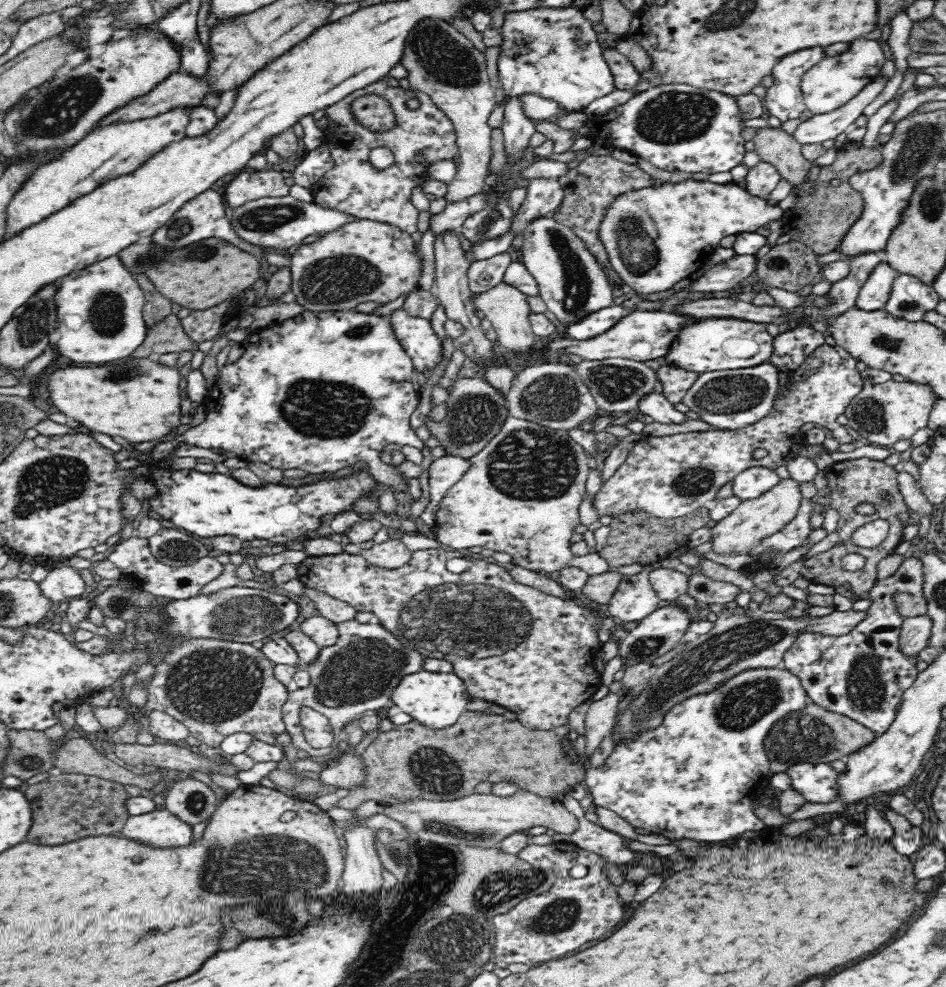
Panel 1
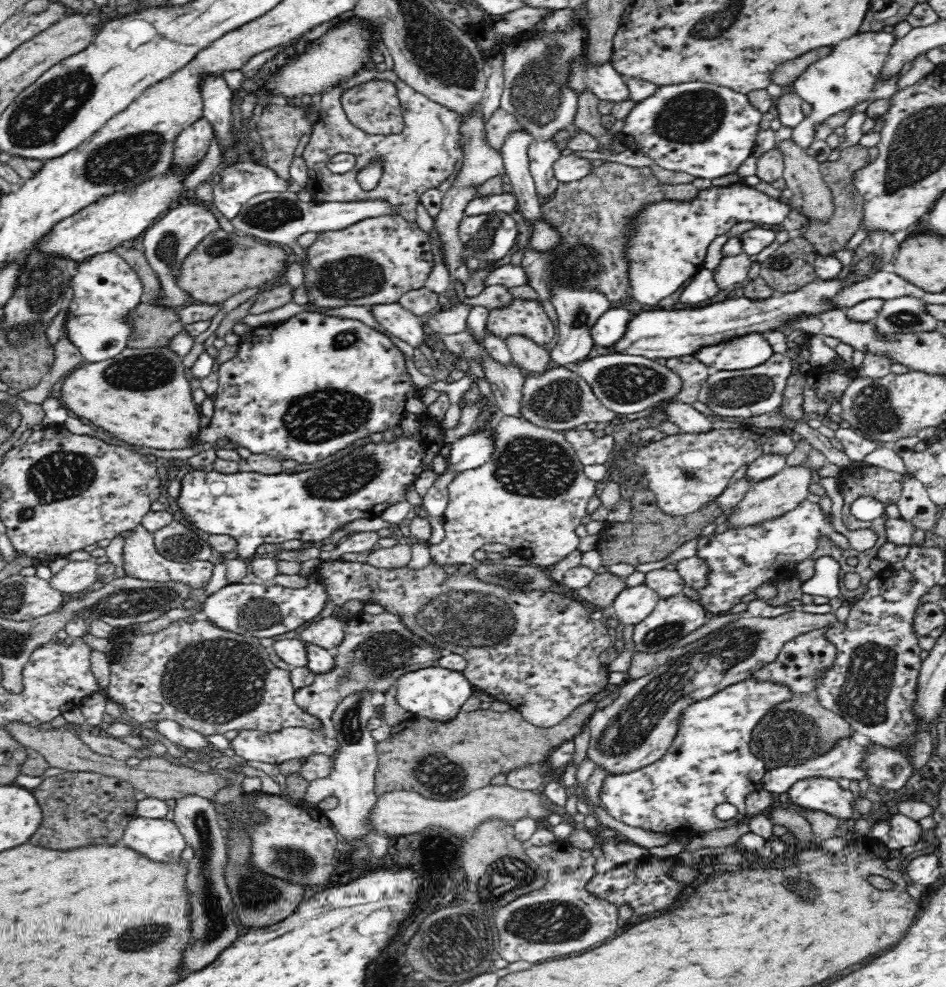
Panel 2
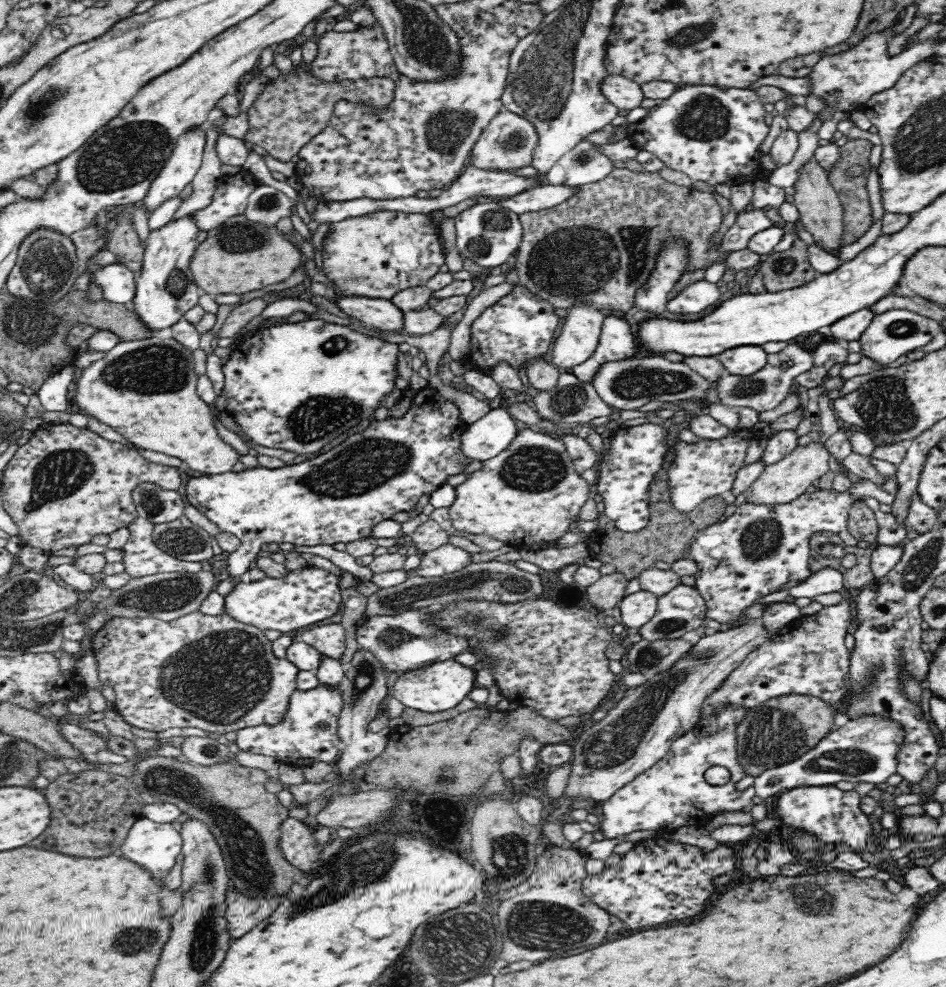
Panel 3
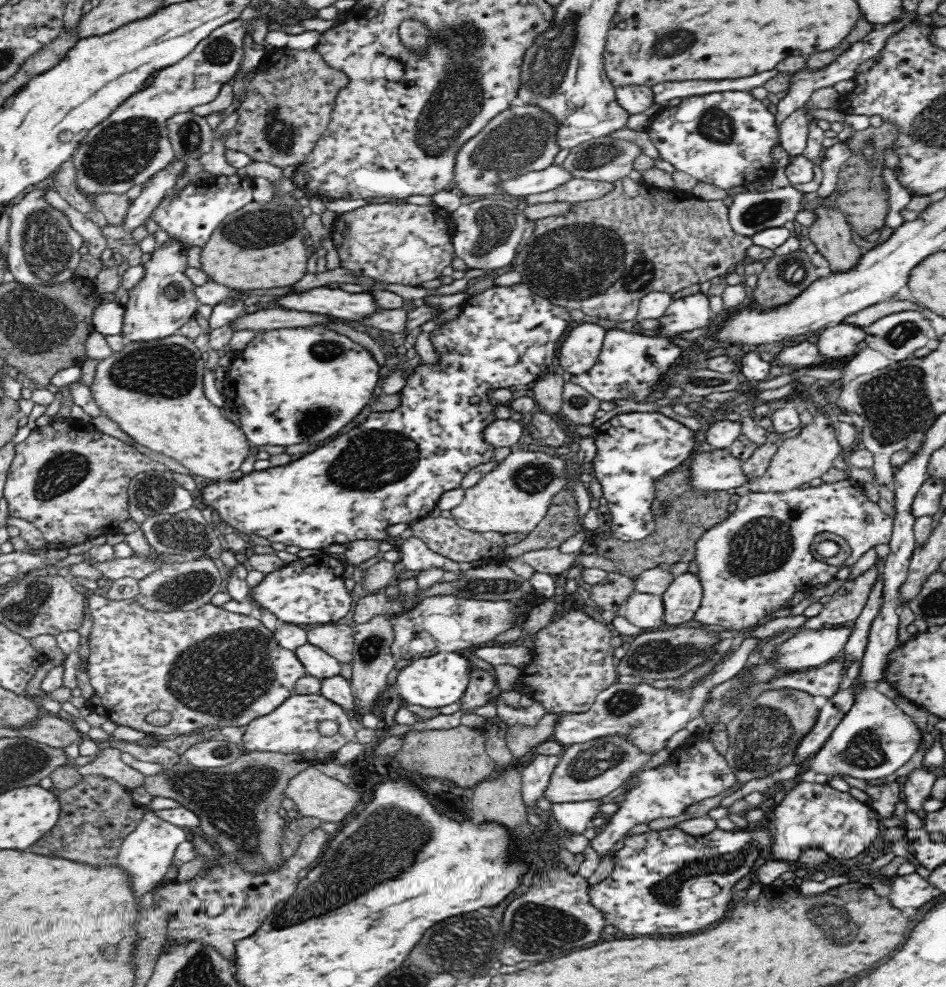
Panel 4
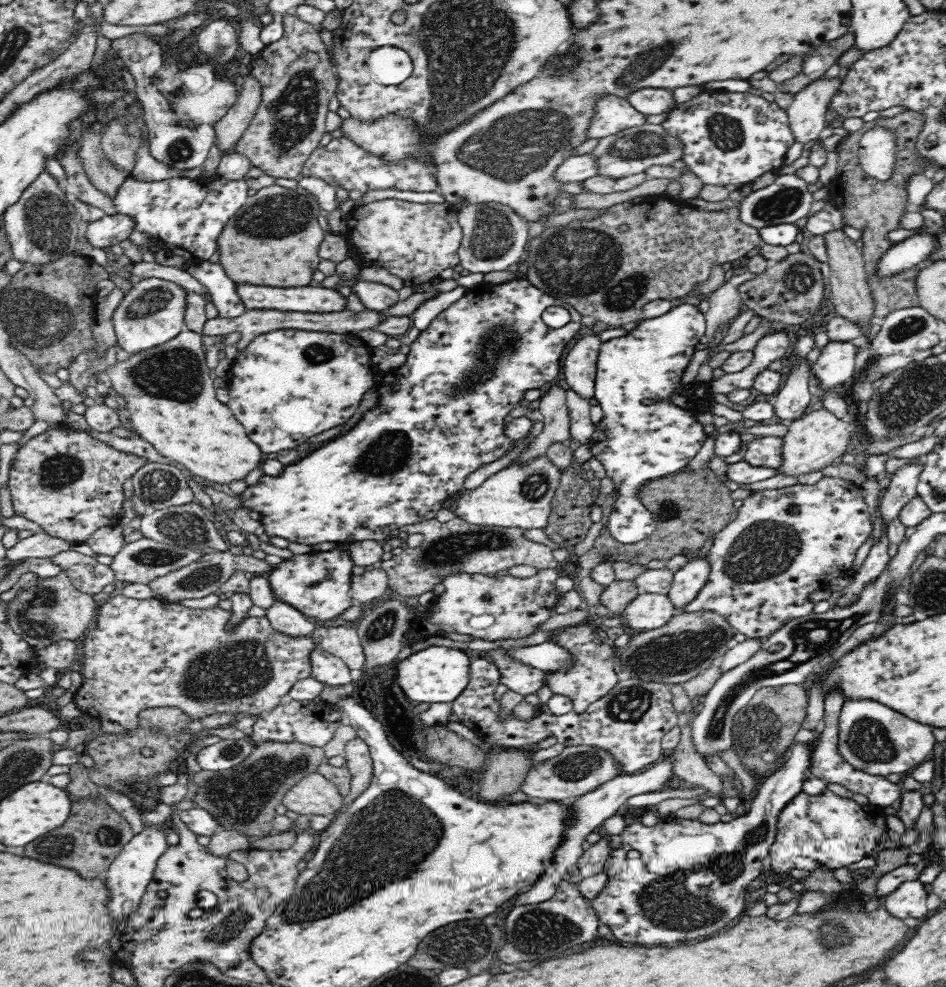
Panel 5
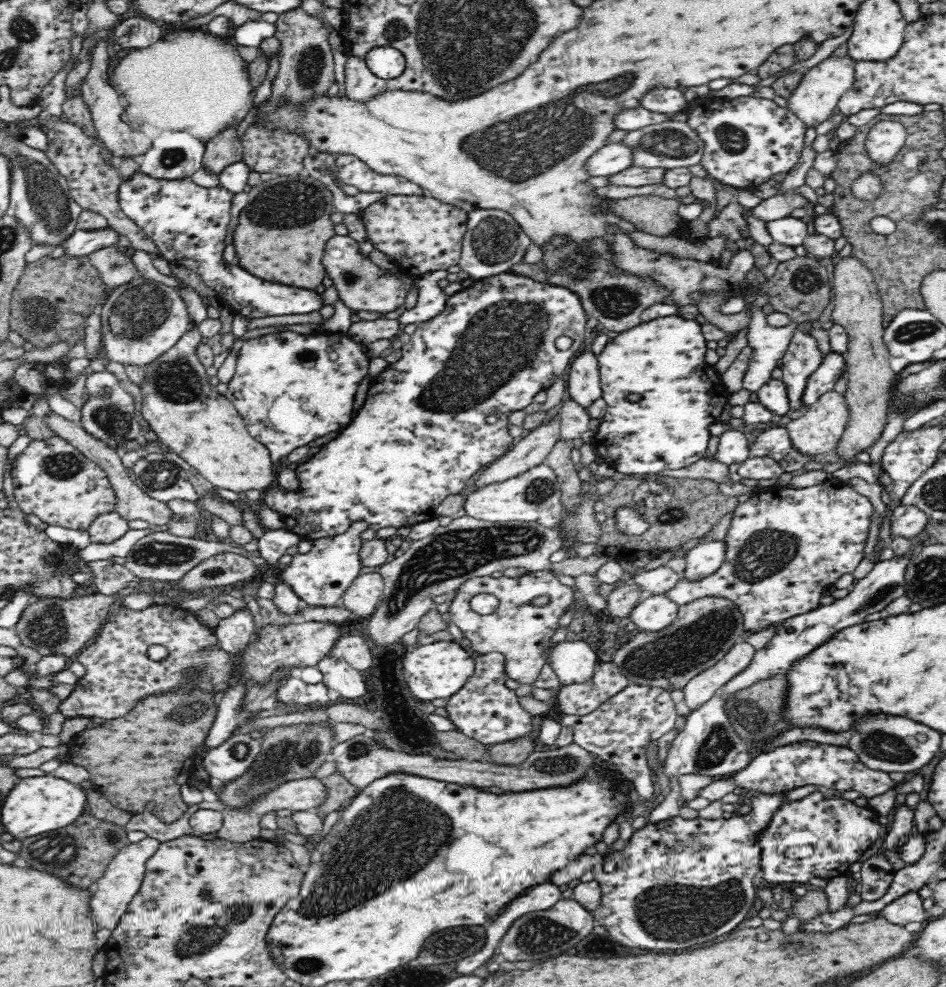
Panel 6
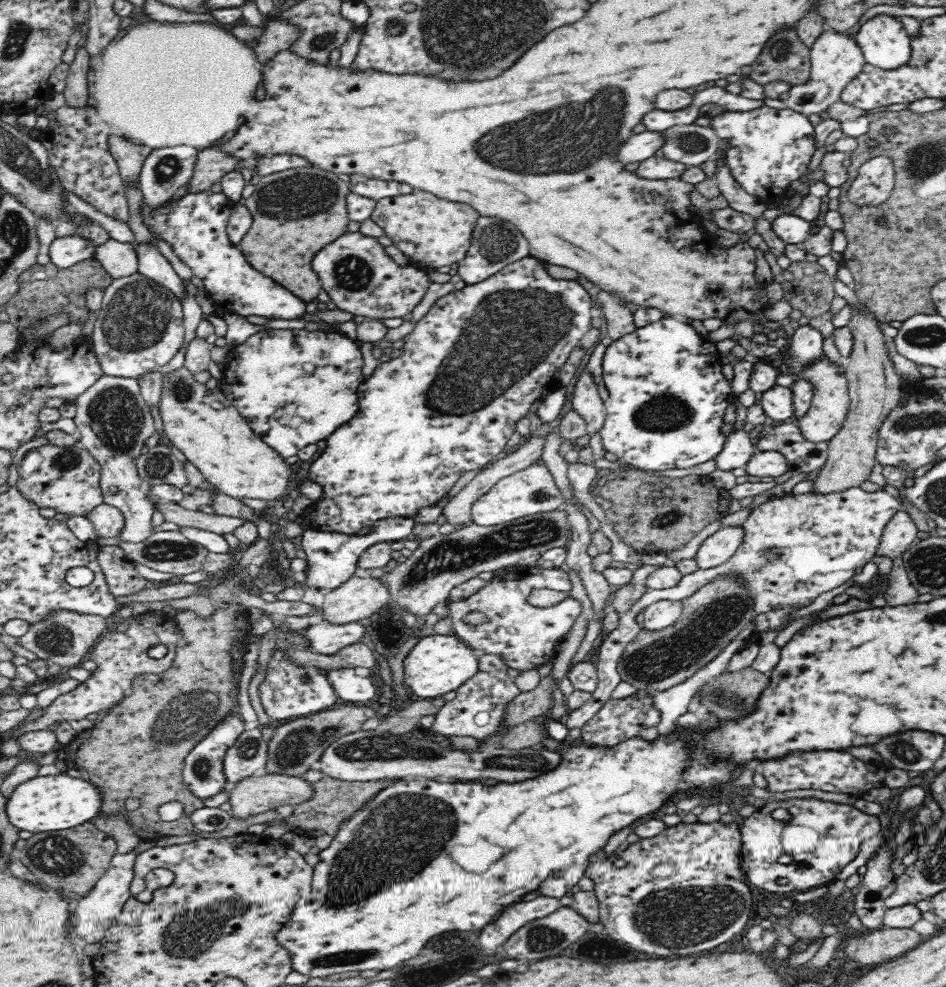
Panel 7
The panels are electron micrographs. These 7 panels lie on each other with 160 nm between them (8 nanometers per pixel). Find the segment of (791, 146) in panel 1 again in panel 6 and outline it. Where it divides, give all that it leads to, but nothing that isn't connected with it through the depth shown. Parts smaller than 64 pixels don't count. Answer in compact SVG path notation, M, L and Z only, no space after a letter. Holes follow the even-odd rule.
M853 253L840 258L831 266L831 287L834 290L833 323L840 324L849 338L848 351L844 354L849 382L845 399L849 407L849 422L839 440L835 452L847 460L845 466L856 463L854 454L866 450L880 438L890 408L892 386L896 384L896 373L890 367L889 351L884 345L883 314L881 296L877 284L867 266Z

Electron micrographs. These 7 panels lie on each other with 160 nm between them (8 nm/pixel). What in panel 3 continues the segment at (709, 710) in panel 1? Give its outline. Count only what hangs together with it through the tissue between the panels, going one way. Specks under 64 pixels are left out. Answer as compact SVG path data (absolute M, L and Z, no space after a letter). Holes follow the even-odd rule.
M729 702L716 706L712 712L699 717L692 730L671 744L669 752L665 754L662 761L646 772L642 772L634 781L627 782L609 800L604 801L602 804L604 820L602 820L601 831L606 839L618 839L620 836L636 831L657 832L663 828L674 831L684 826L702 827L719 814L743 811L752 804L756 792L749 781L746 767L738 761L737 753L737 729L752 708L752 706L739 706L739 704L730 706ZM715 766L724 767L730 771L731 778L723 786L713 786L705 780L705 772Z

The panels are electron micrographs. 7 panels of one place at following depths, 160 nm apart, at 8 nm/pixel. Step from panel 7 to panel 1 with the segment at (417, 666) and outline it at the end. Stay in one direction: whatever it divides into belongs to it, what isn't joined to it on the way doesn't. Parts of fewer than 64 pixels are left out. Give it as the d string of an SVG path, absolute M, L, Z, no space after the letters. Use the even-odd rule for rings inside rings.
M421 669L420 672L406 675L394 688L391 694L391 700L402 712L406 712L412 717L412 720L426 726L428 729L445 729L452 726L466 712L466 704L472 700L467 692L466 683L452 672L428 672Z

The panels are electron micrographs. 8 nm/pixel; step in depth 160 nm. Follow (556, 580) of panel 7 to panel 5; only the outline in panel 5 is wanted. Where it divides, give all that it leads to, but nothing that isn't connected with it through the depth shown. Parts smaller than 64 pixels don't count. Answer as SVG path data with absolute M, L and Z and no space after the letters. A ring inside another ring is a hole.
M556 569L540 570L528 578L512 575L490 577L470 573L452 573L438 576L438 582L447 584L447 592L436 596L428 609L415 615L404 634L402 647L410 647L413 642L429 636L448 637L452 632L468 634L484 640L508 640L524 638L535 632L536 626L546 622L555 614L555 606L561 594L554 582L561 576ZM504 649L501 655L490 658L499 668L501 683L523 697L536 693L544 685L544 671L516 661L508 657L506 652Z

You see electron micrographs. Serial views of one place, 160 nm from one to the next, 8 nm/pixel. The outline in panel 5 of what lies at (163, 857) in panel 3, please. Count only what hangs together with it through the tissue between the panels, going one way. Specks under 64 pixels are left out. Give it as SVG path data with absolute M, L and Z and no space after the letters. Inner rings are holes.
M158 803L152 810L142 810L140 813L140 821L142 821L143 830L139 834L135 834L122 846L122 850L110 863L104 879L107 882L107 889L110 890L110 902L108 902L108 910L110 916L114 916L115 924L120 924L120 920L124 916L131 915L140 905L142 896L144 896L146 887L154 878L158 860L165 854L166 849L170 846L167 836L173 831L170 823L170 813L172 807L167 804Z

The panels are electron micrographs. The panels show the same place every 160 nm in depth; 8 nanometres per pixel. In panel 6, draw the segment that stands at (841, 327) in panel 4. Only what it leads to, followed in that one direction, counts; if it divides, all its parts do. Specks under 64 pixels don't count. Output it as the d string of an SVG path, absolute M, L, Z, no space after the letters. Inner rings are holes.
M833 351L824 355L820 366L809 376L802 395L803 404L814 404L823 394L832 390L844 372L847 372L844 355Z

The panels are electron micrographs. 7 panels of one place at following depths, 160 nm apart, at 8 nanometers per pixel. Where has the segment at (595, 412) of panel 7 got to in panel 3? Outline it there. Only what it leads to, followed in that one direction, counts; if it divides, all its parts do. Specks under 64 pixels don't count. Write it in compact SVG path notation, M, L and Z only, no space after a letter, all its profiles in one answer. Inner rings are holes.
M586 302L570 306L567 311L566 322L552 348L552 365L571 371L596 351L606 314Z

